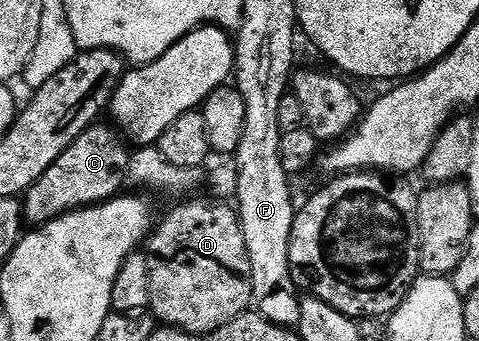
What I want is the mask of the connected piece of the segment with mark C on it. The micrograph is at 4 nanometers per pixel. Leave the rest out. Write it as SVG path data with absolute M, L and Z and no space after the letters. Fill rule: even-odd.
M104 123L92 125L39 179L23 194L23 217L30 226L40 227L56 217L86 209L89 205L99 205L122 192L121 184L126 184L129 172L131 149L116 128L108 129Z

